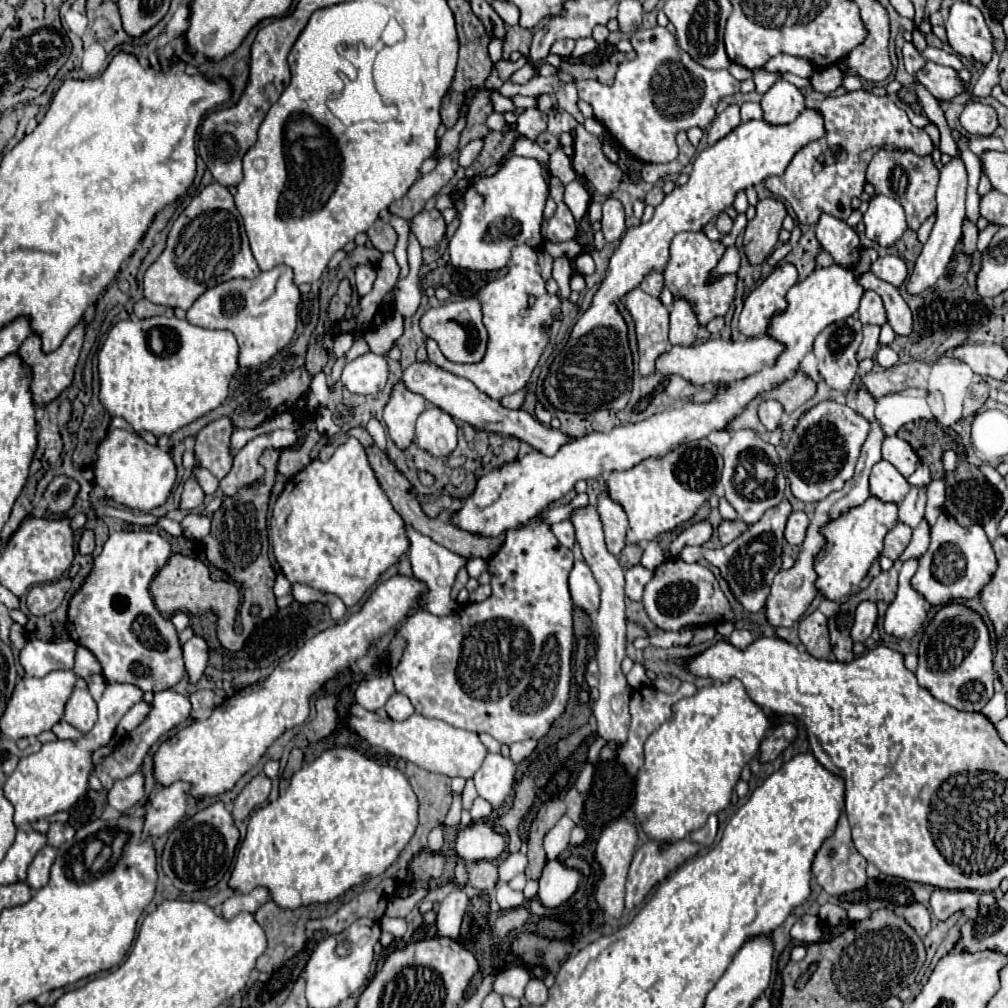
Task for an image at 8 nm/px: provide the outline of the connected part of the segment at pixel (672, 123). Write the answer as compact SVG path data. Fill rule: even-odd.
M655 26L655 28L647 28L647 30L637 30L633 34L633 48L635 50L641 50L637 52L637 58L631 60L631 62L623 62L619 66L619 72L617 72L617 78L611 86L603 86L595 80L571 80L571 76L567 76L565 72L557 72L549 78L543 78L543 76L537 76L533 80L529 80L527 84L523 86L515 86L515 84L509 84L505 82L499 92L503 96L515 96L515 94L523 94L523 96L541 96L541 94L549 94L549 92L555 92L557 84L565 84L565 82L573 82L579 90L579 98L589 102L593 106L593 114L597 120L601 120L607 130L617 138L617 142L627 148L631 154L635 154L639 160L643 162L657 162L657 164L665 164L665 162L671 162L677 158L679 150L677 150L677 144L675 144L675 134L677 130L689 130L691 126L699 126L699 128L707 128L711 124L711 120L715 118L715 108L717 108L717 102L723 98L723 96L729 96L729 94L735 94L739 92L739 82L727 72L727 70L709 70L709 68L703 68L701 64L697 64L693 58L685 56L683 50L679 48L677 44L677 38L663 26Z

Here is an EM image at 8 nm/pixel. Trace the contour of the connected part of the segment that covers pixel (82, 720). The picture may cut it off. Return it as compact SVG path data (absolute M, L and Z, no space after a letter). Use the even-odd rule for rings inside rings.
M83 688L73 690L71 698L65 704L63 720L81 732L89 732L93 728L93 724L97 722L97 704L91 698L89 690Z

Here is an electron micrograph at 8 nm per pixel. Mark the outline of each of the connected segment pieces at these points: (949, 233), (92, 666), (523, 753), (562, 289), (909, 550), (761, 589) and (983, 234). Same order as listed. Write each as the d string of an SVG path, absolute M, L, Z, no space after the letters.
M953 158L947 166L943 166L941 170L941 180L937 186L937 222L933 226L933 232L929 236L929 240L923 246L921 256L917 258L915 270L907 280L907 290L909 294L919 294L927 288L931 288L943 274L945 274L945 266L955 250L955 244L961 238L961 222L965 218L965 192L967 192L967 172L965 172L965 164L963 160Z
M79 646L79 650L77 650L75 668L73 668L73 670L75 670L77 676L81 676L81 678L87 678L91 672L99 672L99 674L101 674L101 666L99 666L97 658L95 658L87 648L83 648L83 646Z
M523 740L517 744L511 744L511 760L515 760L515 764L519 764L523 758L527 758L533 750L535 750L537 742L535 740Z
M557 258L555 264L553 264L553 278L559 284L559 294L561 294L563 300L569 300L569 294L571 294L569 280L571 280L571 276L573 276L573 268L571 268L569 258Z
M923 520L921 524L919 524L919 528L915 528L913 530L913 538L911 538L911 542L909 542L909 546L903 550L903 554L901 554L901 562L907 562L907 560L911 560L911 558L915 558L915 556L921 556L923 552L927 552L927 544L929 544L929 526L927 526L927 522Z
M783 500L775 508L769 508L763 518L755 524L751 524L739 538L733 542L721 546L721 548L705 548L705 546L687 546L681 552L681 560L685 562L697 562L697 558L707 560L709 564L717 566L725 582L729 584L729 590L737 598L737 602L747 610L747 612L759 612L765 606L765 600L769 596L769 588L773 584L773 578L781 570L781 550L783 550L783 530L785 522L791 514L791 504Z
M989 222L981 232L979 232L979 242L977 242L977 250L979 252L983 252L983 248L987 248L987 244L991 242L991 238L993 238L993 234L999 230L1001 226L999 224L995 224L995 222Z

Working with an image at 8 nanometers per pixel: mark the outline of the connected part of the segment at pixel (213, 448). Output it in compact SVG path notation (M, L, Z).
M223 416L211 424L207 424L195 436L195 456L197 462L207 468L217 478L223 478L233 464L233 456L229 454L229 438L233 434L231 418Z

